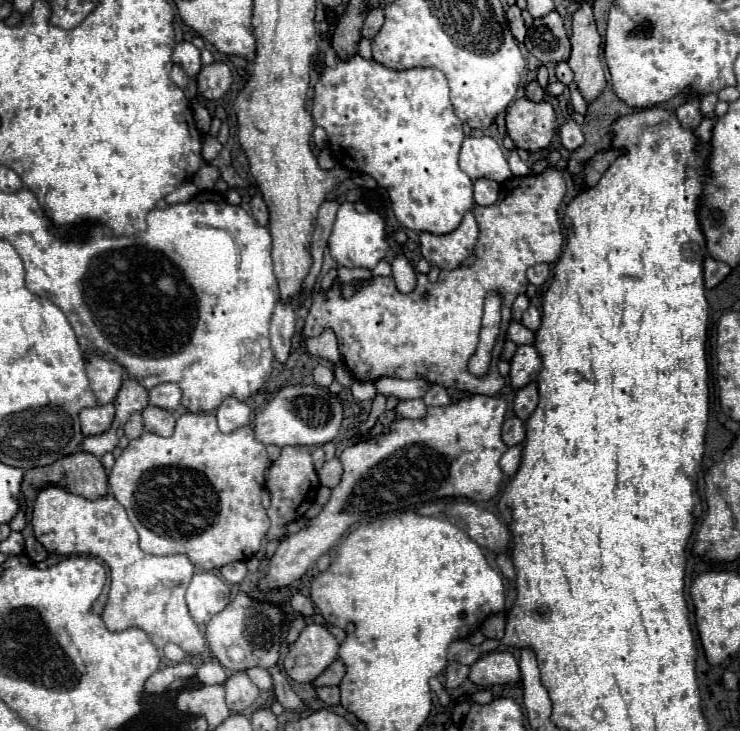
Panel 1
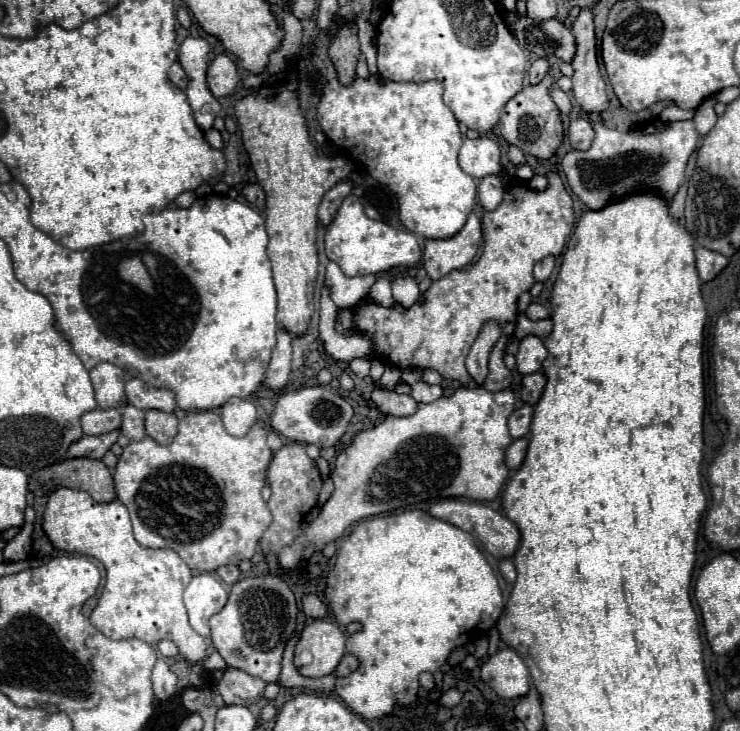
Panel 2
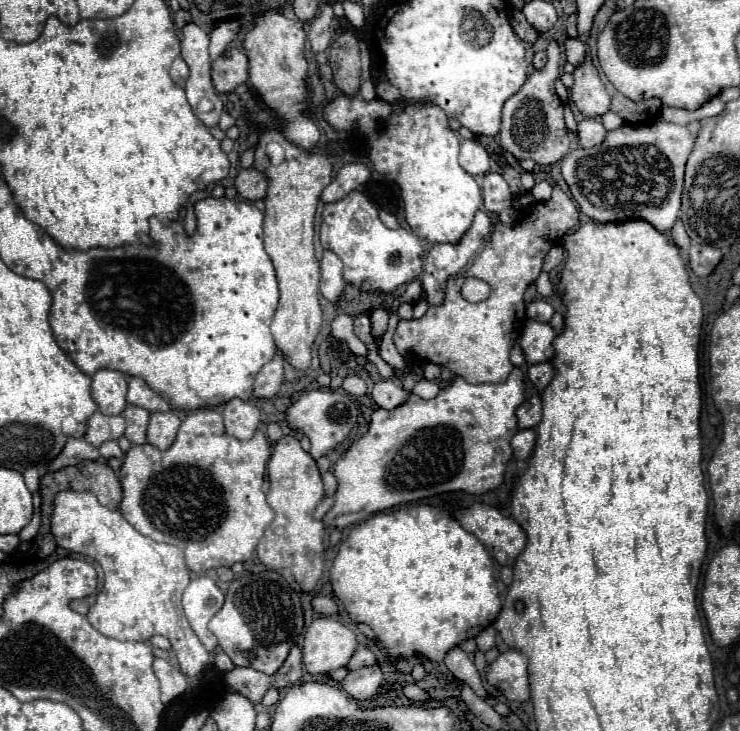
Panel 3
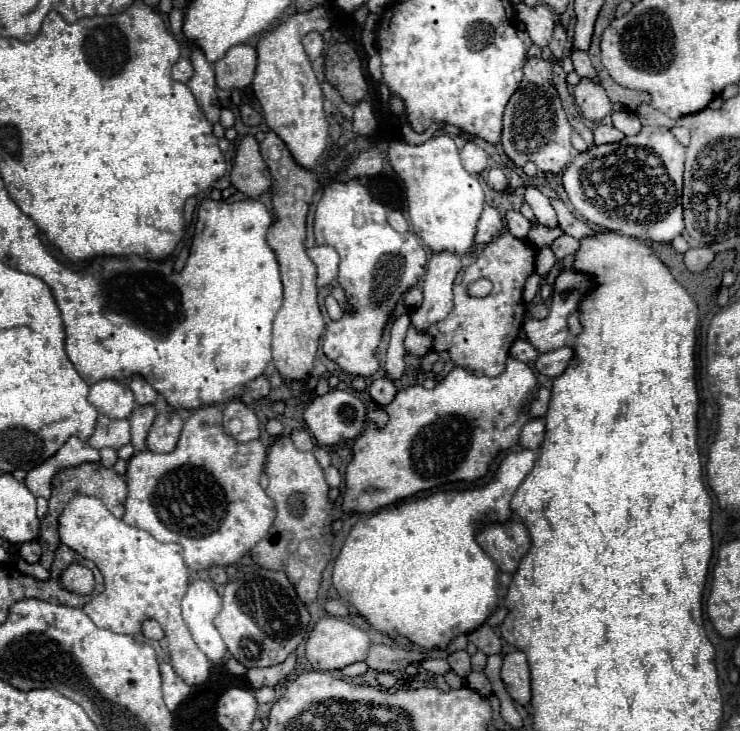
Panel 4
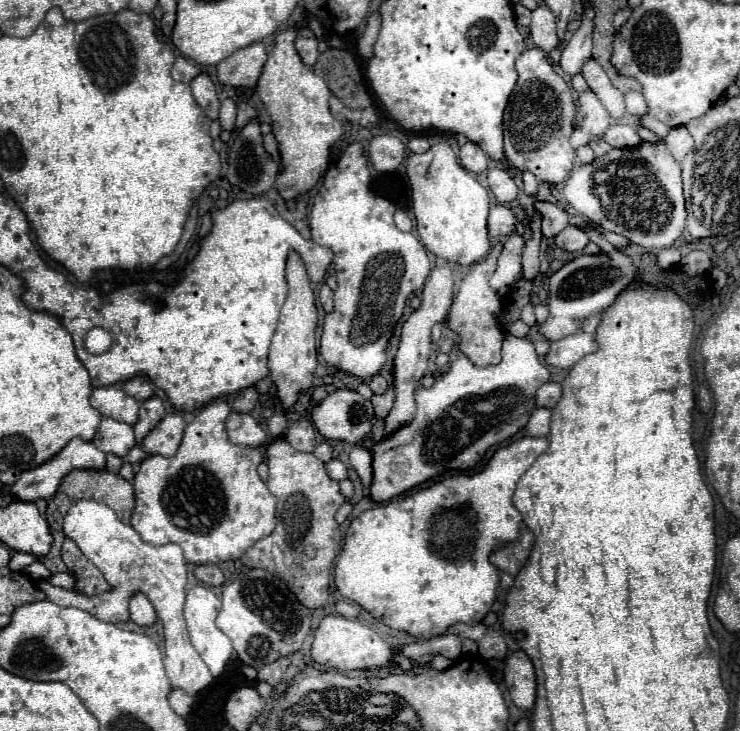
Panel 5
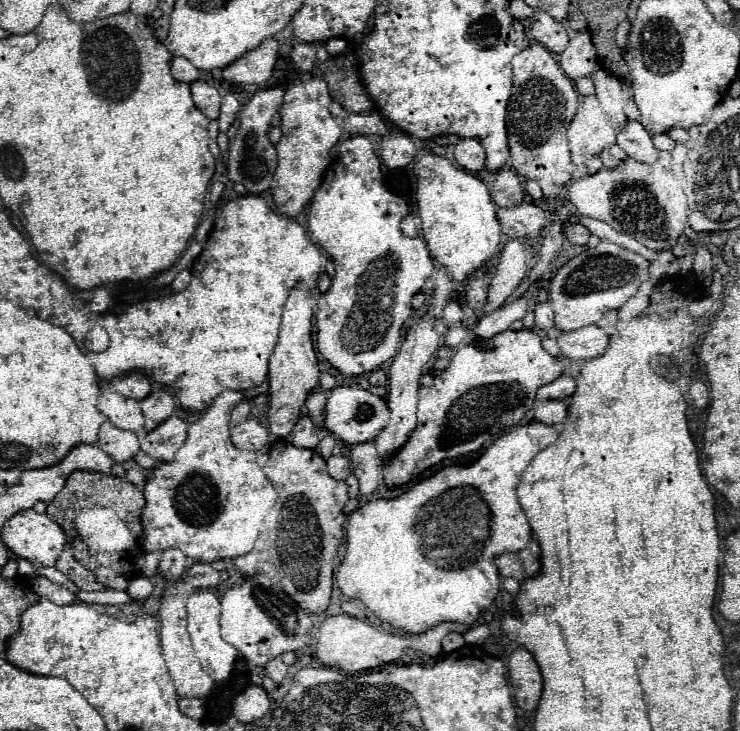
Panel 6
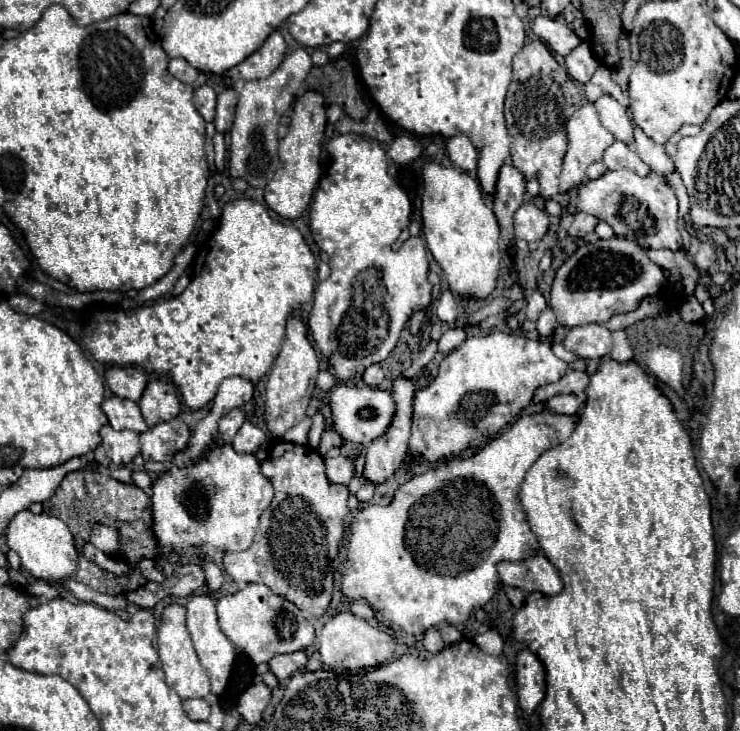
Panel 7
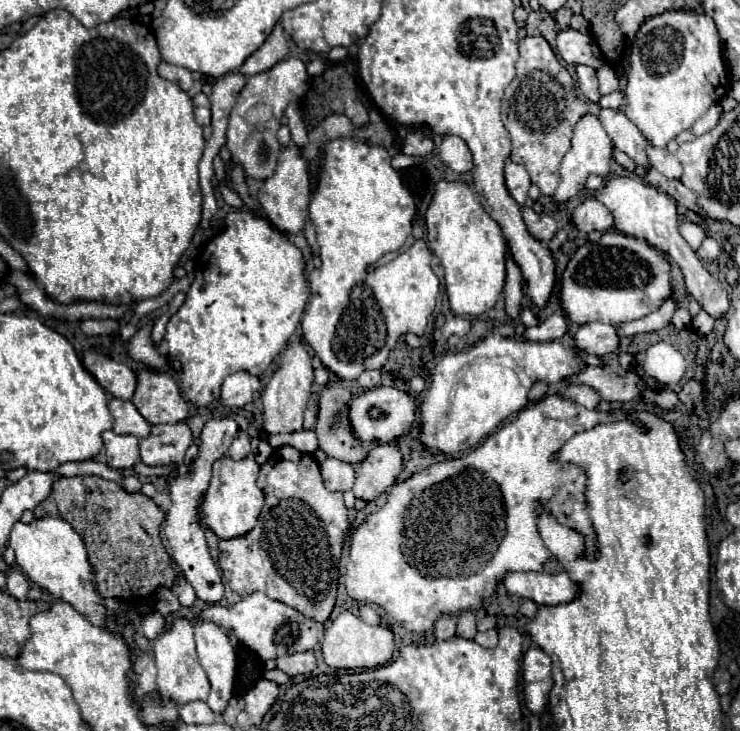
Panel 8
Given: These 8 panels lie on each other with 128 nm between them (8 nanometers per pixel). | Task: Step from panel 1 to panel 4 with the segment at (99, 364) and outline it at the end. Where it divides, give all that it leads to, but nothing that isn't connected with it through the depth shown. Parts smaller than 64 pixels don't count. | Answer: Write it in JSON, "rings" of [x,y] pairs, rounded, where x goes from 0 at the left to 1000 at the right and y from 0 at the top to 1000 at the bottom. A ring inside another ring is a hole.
{"rings":[[[141,517],[122,531],[119,547],[130,561],[146,572],[173,572],[181,558],[181,539],[173,525]]]}

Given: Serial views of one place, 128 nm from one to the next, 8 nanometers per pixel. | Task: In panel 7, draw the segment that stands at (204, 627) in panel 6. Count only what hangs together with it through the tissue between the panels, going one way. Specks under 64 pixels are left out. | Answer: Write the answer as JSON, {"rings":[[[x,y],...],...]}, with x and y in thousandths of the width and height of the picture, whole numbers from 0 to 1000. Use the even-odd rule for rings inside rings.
{"rings":[[[262,813],[257,815],[254,826],[254,845],[251,845],[251,856],[254,856],[254,865],[259,870],[259,878],[262,878],[262,886],[265,886],[265,895],[268,895],[268,903],[270,908],[276,911],[276,917],[281,919],[284,925],[284,933],[286,933],[286,949],[289,952],[297,952],[305,941],[305,933],[308,933],[308,925],[314,919],[314,908],[316,908],[316,884],[314,878],[300,867],[297,856],[295,856],[295,843],[292,843],[292,824],[286,815],[281,813]]]}

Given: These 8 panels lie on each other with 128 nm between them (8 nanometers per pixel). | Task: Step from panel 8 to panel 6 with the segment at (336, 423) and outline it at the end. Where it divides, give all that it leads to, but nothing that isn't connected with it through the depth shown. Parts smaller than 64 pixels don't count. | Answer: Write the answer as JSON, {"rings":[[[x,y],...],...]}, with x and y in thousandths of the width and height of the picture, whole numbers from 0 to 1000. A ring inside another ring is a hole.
{"rings":[[[443,594],[443,596],[438,596],[435,602],[432,602],[432,607],[430,607],[430,621],[438,627],[438,629],[443,629],[446,624],[449,624],[449,613],[454,610],[454,596],[449,596],[449,594]]]}

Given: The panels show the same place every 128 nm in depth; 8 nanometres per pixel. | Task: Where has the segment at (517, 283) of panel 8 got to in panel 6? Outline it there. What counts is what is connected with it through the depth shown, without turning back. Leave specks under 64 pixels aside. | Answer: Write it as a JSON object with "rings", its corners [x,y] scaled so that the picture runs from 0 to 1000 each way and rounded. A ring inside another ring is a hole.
{"rings":[[[673,230],[662,254],[662,271],[678,282],[695,282],[695,279],[704,279],[708,268],[708,260],[700,246],[699,238],[692,235],[689,230]]]}

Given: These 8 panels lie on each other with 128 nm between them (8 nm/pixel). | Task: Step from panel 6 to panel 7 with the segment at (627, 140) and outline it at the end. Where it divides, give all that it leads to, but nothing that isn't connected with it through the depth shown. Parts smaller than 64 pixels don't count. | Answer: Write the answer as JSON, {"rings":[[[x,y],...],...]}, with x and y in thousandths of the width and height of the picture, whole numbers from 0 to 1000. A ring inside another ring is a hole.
{"rings":[[[854,164],[854,170],[857,170],[857,192],[854,192],[854,197],[851,197],[849,202],[851,202],[857,211],[862,211],[865,219],[868,219],[870,224],[876,224],[881,233],[886,233],[886,235],[892,235],[892,238],[908,235],[908,233],[911,233],[911,224],[908,224],[905,213],[900,213],[897,200],[886,197],[881,189],[870,186],[868,175],[859,172],[857,164]]]}

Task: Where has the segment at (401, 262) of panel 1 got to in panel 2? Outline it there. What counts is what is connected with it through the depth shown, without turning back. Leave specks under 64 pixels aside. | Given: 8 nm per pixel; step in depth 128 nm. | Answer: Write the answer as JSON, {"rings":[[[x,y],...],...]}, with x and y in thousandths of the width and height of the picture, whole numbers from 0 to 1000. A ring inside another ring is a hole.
{"rings":[[[535,378],[530,383],[530,405],[543,419],[557,419],[568,405],[565,383],[557,378]]]}

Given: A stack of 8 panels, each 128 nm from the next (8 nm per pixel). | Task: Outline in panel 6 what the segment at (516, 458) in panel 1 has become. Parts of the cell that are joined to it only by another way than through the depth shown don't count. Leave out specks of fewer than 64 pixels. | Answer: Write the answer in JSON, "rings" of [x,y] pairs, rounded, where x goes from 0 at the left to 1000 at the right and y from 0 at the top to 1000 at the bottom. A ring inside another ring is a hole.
{"rings":[[[743,547],[743,550],[730,550],[727,558],[722,561],[722,577],[741,580],[746,585],[757,585],[765,572],[765,555],[759,550]]]}

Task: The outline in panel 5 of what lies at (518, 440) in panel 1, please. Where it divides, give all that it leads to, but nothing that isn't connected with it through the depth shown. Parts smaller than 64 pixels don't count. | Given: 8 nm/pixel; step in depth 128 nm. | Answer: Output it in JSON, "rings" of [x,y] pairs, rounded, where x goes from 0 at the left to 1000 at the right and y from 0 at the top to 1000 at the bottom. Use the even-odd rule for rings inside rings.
{"rings":[[[738,523],[727,536],[724,536],[724,555],[727,558],[749,558],[751,550],[759,542],[759,528],[754,523]]]}

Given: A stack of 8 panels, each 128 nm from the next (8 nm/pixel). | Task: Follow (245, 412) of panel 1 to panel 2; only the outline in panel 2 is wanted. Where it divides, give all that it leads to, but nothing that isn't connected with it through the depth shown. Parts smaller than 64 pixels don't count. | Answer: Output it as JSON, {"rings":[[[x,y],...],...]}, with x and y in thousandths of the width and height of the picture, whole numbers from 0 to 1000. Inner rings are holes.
{"rings":[[[314,544],[297,558],[297,572],[303,585],[314,596],[330,596],[346,577],[346,558],[338,547]]]}

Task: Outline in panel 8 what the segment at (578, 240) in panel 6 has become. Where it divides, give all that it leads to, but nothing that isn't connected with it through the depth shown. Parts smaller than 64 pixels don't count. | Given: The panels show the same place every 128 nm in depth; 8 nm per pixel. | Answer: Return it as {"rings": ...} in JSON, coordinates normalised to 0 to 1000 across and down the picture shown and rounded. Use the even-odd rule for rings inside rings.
{"rings":[[[800,271],[778,282],[778,287],[773,290],[773,304],[786,320],[795,320],[800,315],[816,317],[827,312],[827,293],[814,276]]]}

